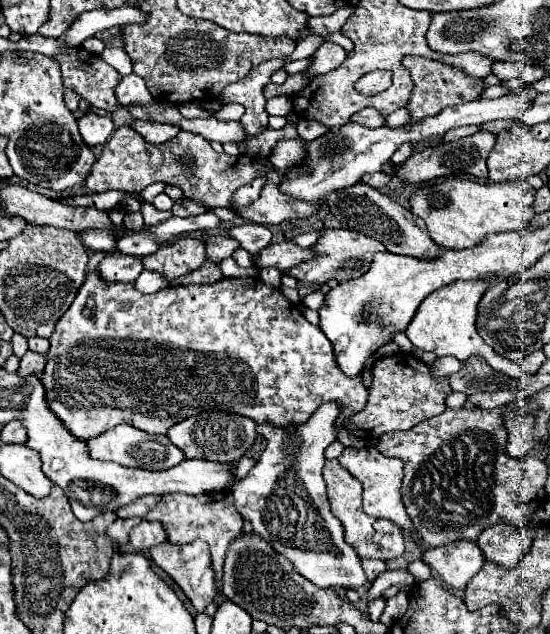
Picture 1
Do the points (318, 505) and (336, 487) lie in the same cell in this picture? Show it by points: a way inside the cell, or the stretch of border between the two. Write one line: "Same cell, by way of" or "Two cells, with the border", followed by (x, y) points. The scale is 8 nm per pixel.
Two cells, with the border (326, 460), (322, 476), (326, 483), (326, 492), (331, 511), (341, 521), (347, 543), (353, 547), (362, 560)

